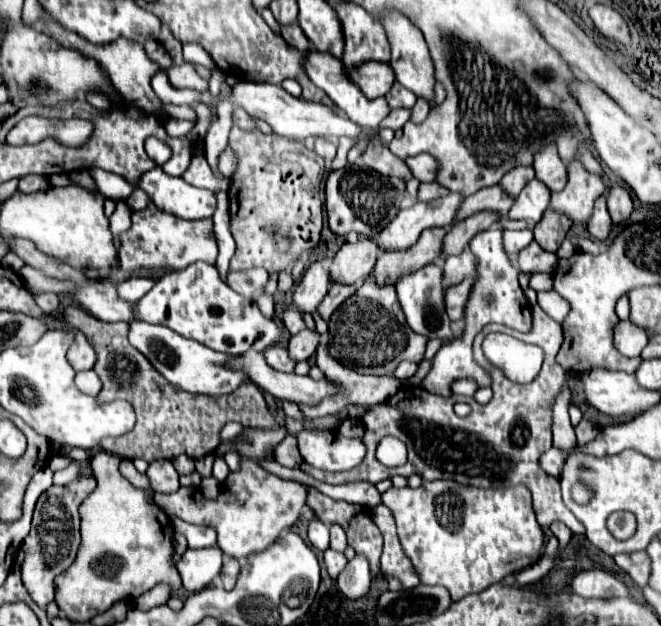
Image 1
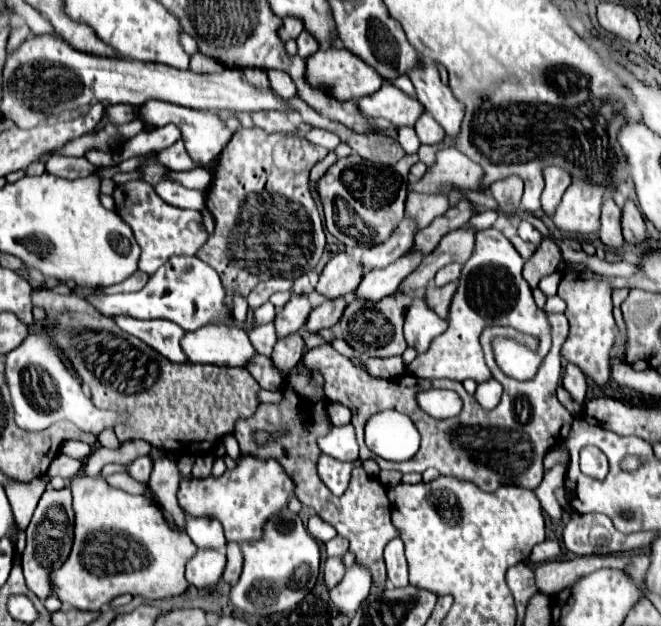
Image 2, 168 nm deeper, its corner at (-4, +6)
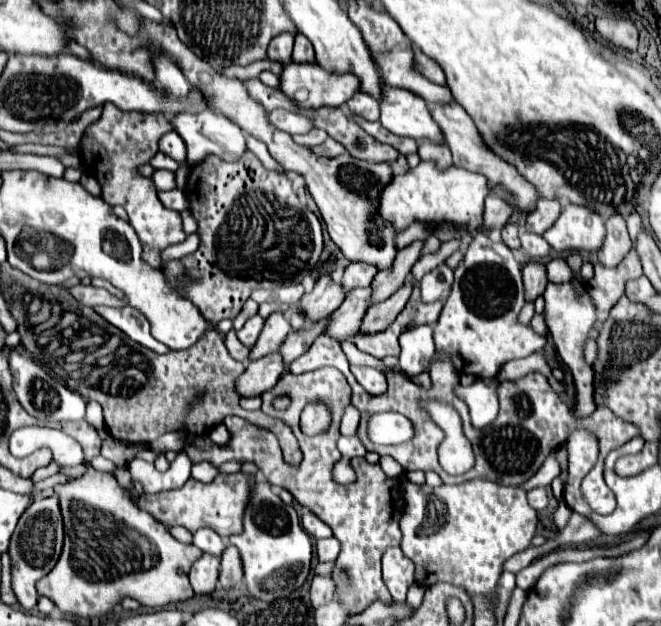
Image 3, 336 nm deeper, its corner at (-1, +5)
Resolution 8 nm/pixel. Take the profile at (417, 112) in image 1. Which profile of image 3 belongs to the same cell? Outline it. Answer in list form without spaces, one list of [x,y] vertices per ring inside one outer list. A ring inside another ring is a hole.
[[[423,138],[423,140],[419,140],[419,150],[417,152],[419,152],[421,160],[433,160],[441,168],[451,166],[451,152],[449,152],[445,142],[433,142],[429,138]]]

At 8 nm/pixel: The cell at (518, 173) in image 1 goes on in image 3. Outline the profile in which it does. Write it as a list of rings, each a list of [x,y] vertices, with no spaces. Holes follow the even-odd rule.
[[[489,194],[485,198],[485,214],[483,214],[483,226],[485,228],[491,228],[493,224],[505,226],[509,222],[511,214],[513,214],[513,208],[503,198],[499,198],[495,194]]]

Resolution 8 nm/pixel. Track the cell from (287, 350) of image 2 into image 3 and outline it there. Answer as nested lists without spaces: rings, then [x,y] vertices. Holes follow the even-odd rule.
[[[273,352],[265,358],[253,360],[247,364],[247,370],[237,380],[241,396],[257,396],[269,390],[285,372],[285,362],[279,352]]]

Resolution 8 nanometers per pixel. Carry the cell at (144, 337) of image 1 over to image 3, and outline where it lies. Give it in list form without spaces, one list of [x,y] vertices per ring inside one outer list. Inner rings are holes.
[[[99,306],[95,308],[97,314],[101,314],[107,322],[111,322],[115,328],[119,328],[121,332],[125,332],[131,340],[139,342],[141,346],[157,352],[157,354],[167,354],[169,348],[161,342],[157,342],[151,334],[151,324],[149,320],[133,306],[125,306],[123,310],[115,310],[109,306]]]

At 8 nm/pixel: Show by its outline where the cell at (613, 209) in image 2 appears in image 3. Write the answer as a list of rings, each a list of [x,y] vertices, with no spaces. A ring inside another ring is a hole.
[[[613,214],[611,218],[607,218],[605,228],[607,228],[607,236],[601,250],[597,250],[597,258],[603,266],[611,268],[623,260],[623,256],[633,248],[633,242],[627,234],[627,226],[621,214]]]

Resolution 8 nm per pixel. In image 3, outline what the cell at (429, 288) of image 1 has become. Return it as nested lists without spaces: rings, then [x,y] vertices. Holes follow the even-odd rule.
[[[423,324],[405,330],[399,336],[399,344],[401,344],[401,360],[399,360],[401,370],[409,376],[417,376],[425,372],[425,366],[429,366],[435,354],[433,326]]]

